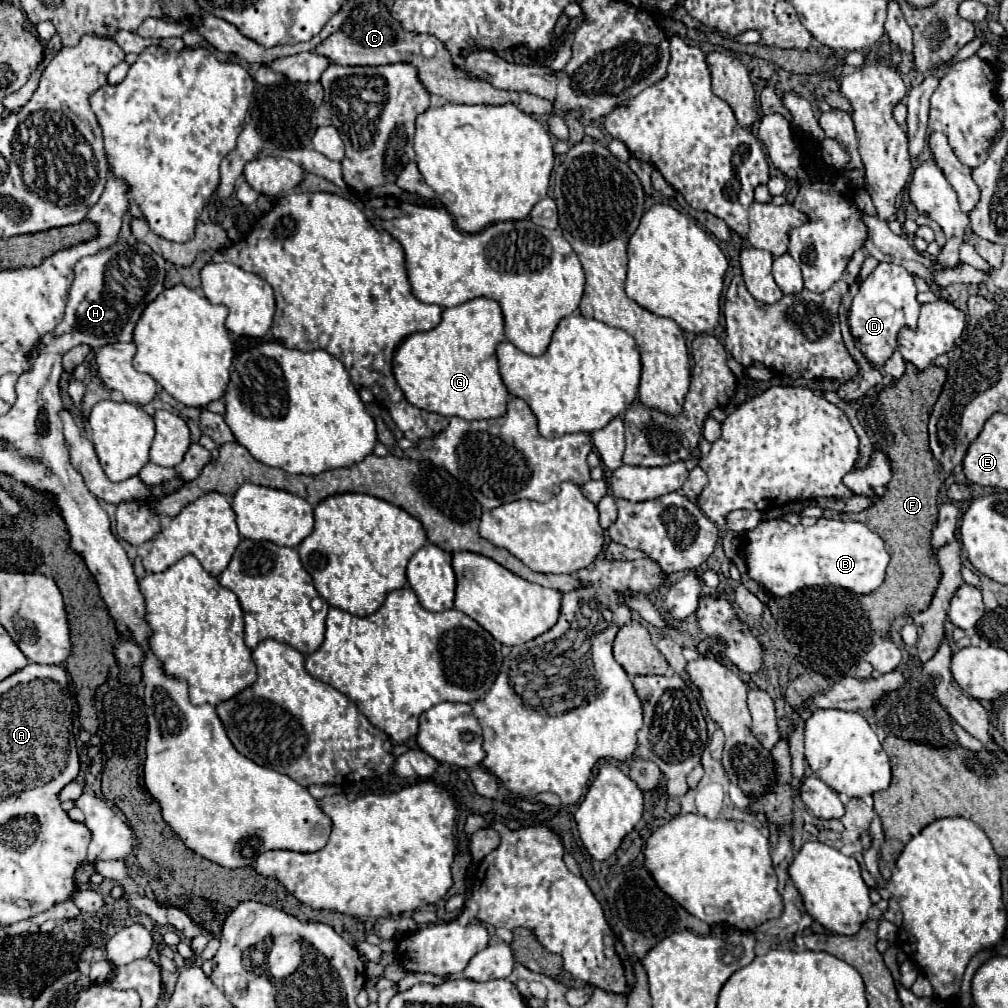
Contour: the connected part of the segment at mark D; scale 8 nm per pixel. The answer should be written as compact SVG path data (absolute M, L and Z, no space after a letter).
M879 263L877 269L861 283L857 295L853 297L849 309L849 331L855 341L855 347L871 361L875 367L883 367L887 359L897 349L897 335L903 327L917 329L921 303L917 301L917 289L911 273L893 263Z

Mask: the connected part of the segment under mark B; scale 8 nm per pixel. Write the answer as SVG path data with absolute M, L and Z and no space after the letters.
M785 519L761 521L745 535L743 555L749 577L773 597L791 595L803 587L841 587L859 595L879 589L887 575L889 553L883 539L863 523L819 519L813 527L789 525Z

